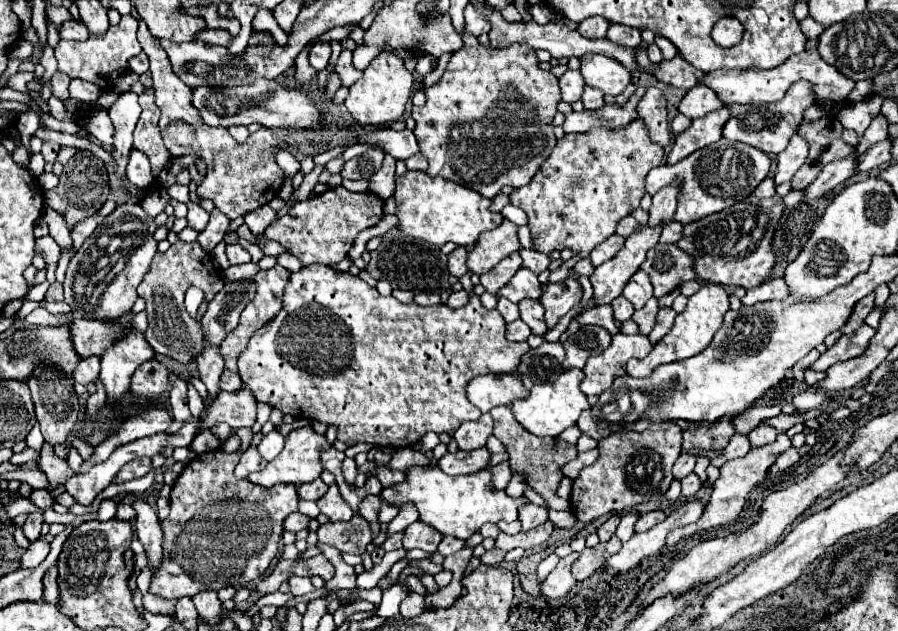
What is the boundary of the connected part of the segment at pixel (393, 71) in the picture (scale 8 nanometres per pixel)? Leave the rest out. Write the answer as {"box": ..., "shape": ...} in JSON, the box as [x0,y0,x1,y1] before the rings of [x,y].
{"box":[345,51,413,125],"shape":[[[383,51],[379,53],[369,67],[363,71],[363,77],[349,87],[349,95],[345,99],[345,107],[353,115],[353,119],[361,125],[387,125],[399,121],[407,101],[413,91],[413,75],[405,69],[405,63],[395,53]]]}

